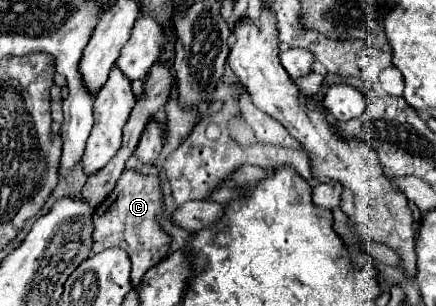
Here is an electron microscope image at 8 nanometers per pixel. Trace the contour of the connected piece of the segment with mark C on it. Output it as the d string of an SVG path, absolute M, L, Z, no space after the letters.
M125 169L111 191L111 195L97 207L93 217L95 231L93 231L93 253L103 249L121 247L129 253L133 269L131 269L131 283L135 287L141 285L143 275L161 261L171 245L171 237L163 231L159 217L163 213L165 201L161 193L161 179L157 175L145 175L135 169Z

